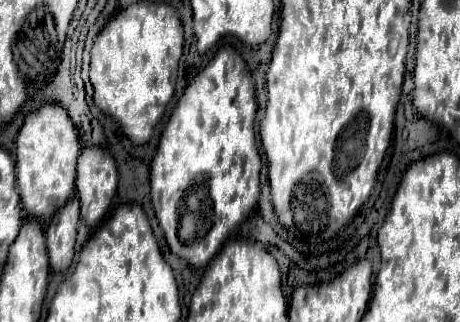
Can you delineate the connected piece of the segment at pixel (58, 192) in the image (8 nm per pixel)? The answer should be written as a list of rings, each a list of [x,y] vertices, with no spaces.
[[[44,104],[40,110],[30,112],[24,120],[24,126],[20,128],[20,134],[16,138],[16,182],[18,182],[18,192],[24,210],[28,212],[30,218],[38,222],[48,222],[58,208],[62,208],[70,196],[74,194],[74,180],[76,180],[76,160],[82,152],[78,132],[68,116],[68,112],[58,106],[58,104]]]

